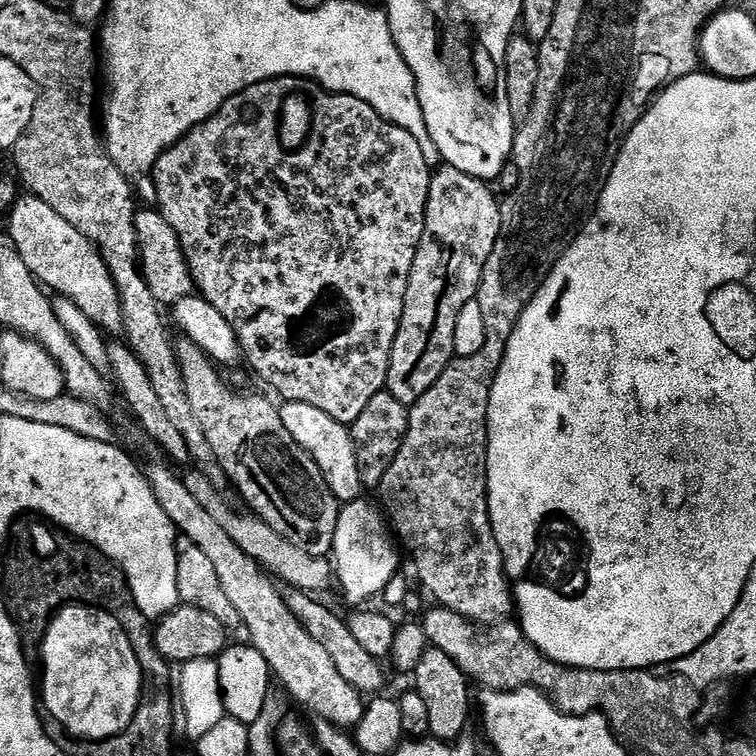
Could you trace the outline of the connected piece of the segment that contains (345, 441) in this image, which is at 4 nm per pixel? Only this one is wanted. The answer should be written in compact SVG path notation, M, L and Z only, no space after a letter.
M289 400L279 405L282 426L290 430L290 438L318 462L318 470L322 470L322 478L326 478L326 486L339 500L341 505L346 505L351 500L361 499L365 491L362 478L358 478L358 458L354 450L352 433L345 425L339 424L330 414L318 410L318 406L310 406L306 402L294 402Z

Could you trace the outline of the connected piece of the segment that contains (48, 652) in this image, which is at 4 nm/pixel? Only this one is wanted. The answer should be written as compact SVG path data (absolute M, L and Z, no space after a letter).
M67 604L48 623L38 651L44 659L43 711L48 711L70 735L76 736L72 738L79 738L81 741L108 740L130 726L140 705L144 675L130 646L130 638L126 638L126 630L122 630L118 618L114 618L103 608L92 607L91 604Z

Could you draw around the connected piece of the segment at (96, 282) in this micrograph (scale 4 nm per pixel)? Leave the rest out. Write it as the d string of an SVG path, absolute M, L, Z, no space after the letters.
M24 194L12 205L6 221L6 235L16 253L26 262L26 270L49 293L65 296L96 323L105 333L124 332L124 316L120 312L120 295L100 252L62 214L58 214L42 198Z

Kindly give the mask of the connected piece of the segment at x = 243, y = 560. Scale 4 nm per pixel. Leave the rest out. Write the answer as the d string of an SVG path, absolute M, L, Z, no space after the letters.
M167 463L152 464L146 468L150 486L154 490L154 498L158 498L158 506L166 510L166 518L175 526L180 536L190 538L196 546L210 554L210 562L214 562L214 570L222 582L222 590L238 610L243 631L248 631L250 644L266 658L271 675L284 683L284 688L304 707L310 708L315 717L336 725L341 730L355 729L356 723L362 718L365 697L334 667L330 654L326 654L319 642L314 642L310 634L294 618L290 606L286 606L280 590L268 581L269 573L257 564L256 560L242 550L206 510L202 510L202 502L194 499L194 494L186 490L183 479L171 472Z

